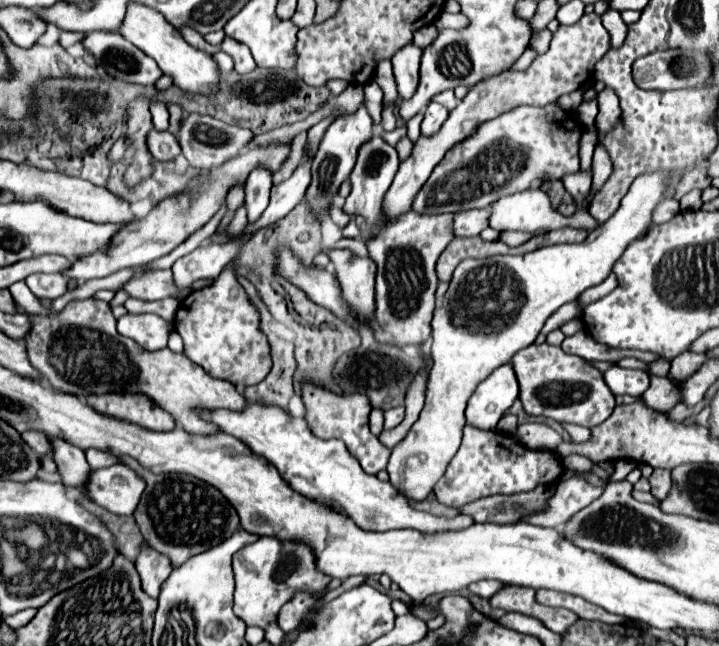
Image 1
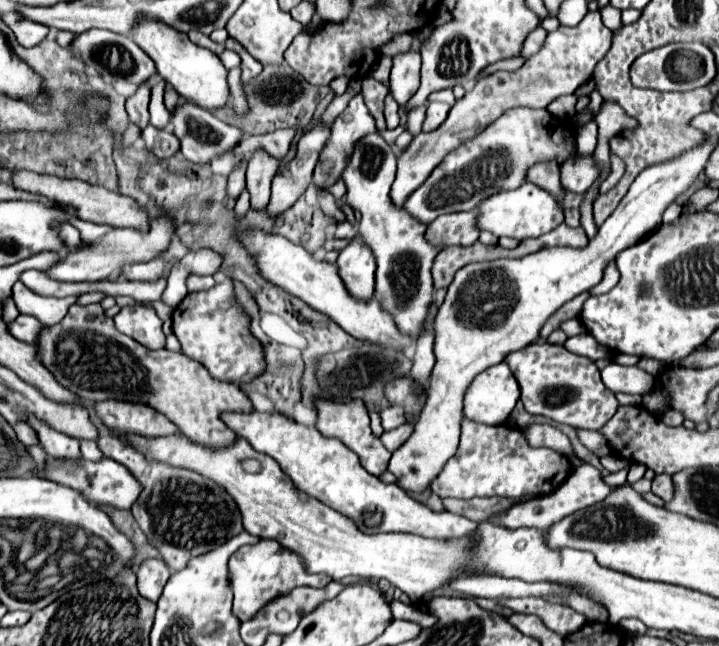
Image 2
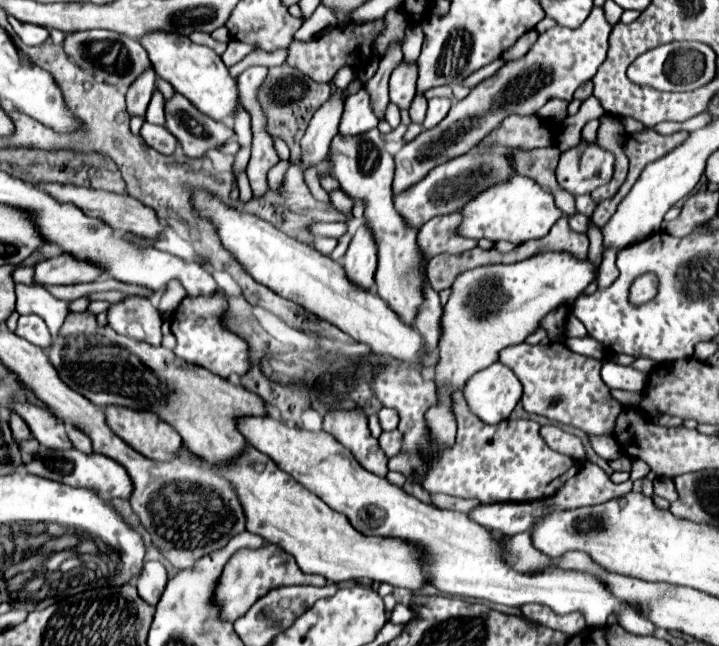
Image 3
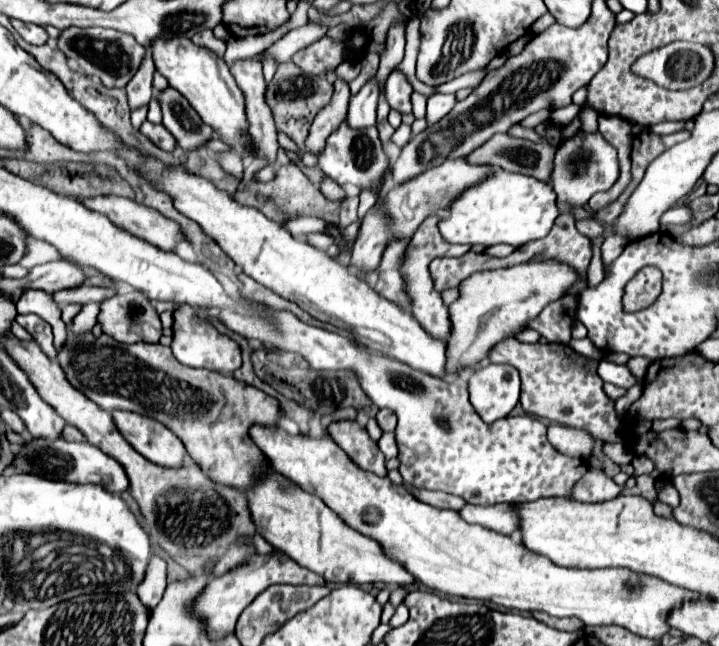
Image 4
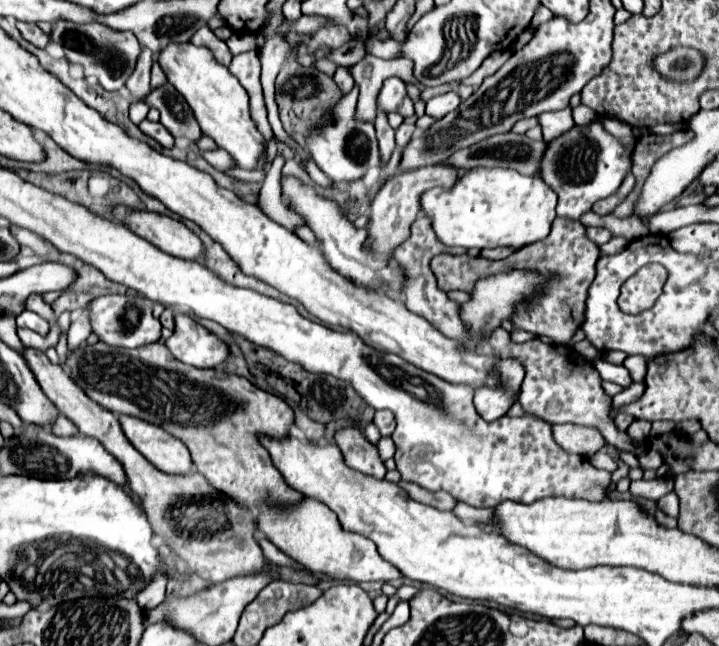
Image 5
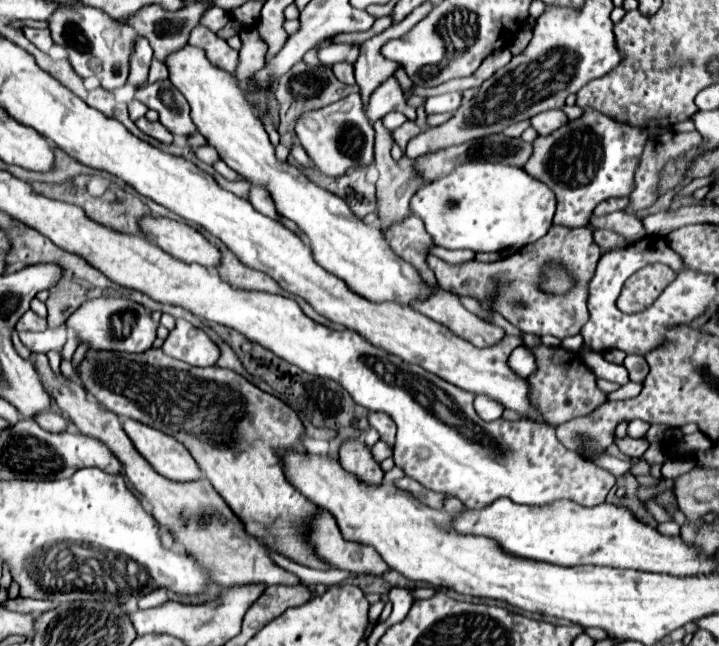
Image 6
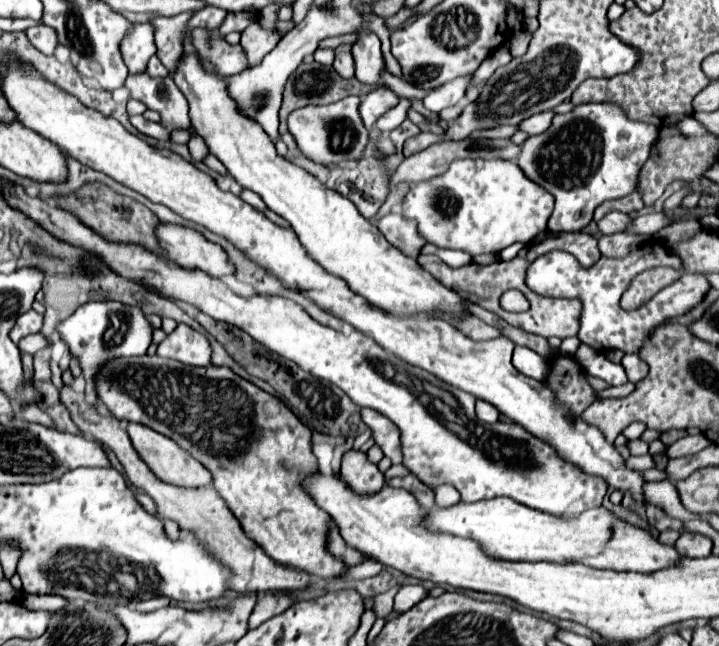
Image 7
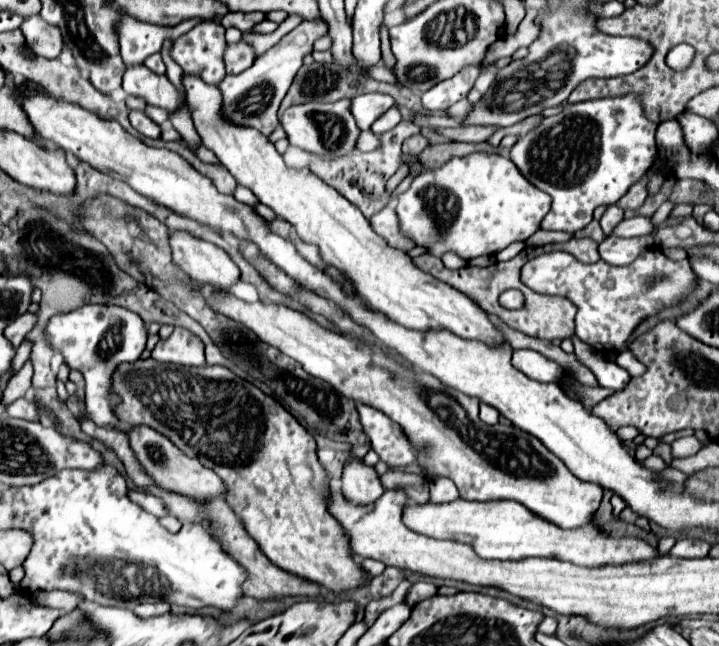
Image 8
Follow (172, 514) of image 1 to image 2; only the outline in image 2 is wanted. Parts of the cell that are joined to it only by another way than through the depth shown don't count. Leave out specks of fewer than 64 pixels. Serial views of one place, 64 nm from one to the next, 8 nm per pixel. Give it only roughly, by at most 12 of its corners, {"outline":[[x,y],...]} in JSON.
{"outline":[[88,406],[106,458],[144,486],[132,514],[166,564],[242,528],[212,480],[120,444]]}

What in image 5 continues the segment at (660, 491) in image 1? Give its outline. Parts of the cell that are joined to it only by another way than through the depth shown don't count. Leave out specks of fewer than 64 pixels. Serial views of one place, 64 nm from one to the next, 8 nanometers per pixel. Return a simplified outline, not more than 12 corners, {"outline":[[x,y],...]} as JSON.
{"outline":[[668,492],[658,500],[670,516],[679,516],[679,499]]}

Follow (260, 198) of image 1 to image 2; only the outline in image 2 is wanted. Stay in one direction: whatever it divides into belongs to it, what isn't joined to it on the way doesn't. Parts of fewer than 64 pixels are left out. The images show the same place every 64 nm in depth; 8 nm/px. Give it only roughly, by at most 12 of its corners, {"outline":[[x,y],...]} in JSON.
{"outline":[[252,154],[246,170],[250,208],[268,206],[278,158]]}

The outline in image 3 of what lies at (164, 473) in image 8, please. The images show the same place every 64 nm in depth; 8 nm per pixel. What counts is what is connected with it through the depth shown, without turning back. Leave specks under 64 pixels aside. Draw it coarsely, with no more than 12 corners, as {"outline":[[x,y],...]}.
{"outline":[[108,406],[106,424],[152,460],[170,460],[180,434],[154,412]]}

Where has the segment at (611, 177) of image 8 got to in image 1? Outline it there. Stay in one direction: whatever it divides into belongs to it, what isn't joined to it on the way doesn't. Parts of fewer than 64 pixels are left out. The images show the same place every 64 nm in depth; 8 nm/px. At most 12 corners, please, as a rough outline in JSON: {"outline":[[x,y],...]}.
{"outline":[[592,172],[562,178],[576,206],[590,196]]}

